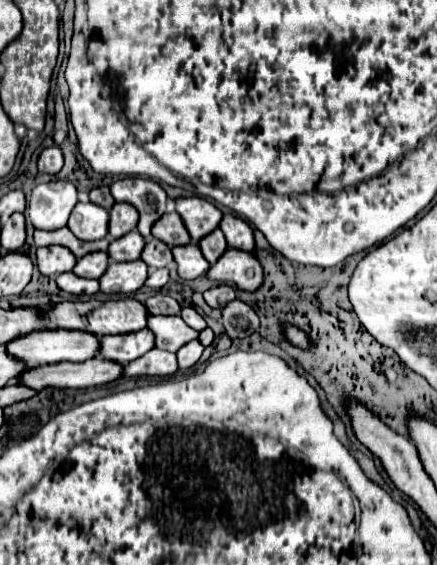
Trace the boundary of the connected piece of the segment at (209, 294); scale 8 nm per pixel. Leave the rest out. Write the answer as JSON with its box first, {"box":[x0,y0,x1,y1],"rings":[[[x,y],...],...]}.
{"box":[204,285,236,309],"rings":[[[216,285],[216,287],[212,287],[212,289],[208,289],[204,293],[204,299],[206,299],[206,303],[210,307],[222,309],[226,303],[230,303],[230,301],[236,299],[236,291],[230,285]]]}

